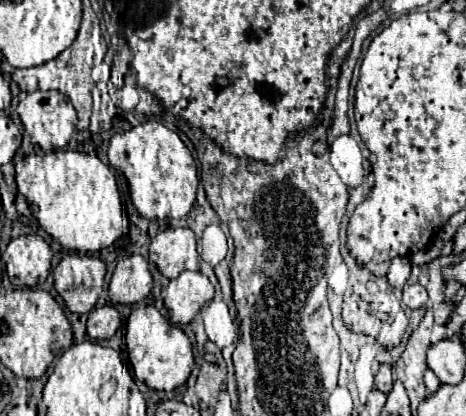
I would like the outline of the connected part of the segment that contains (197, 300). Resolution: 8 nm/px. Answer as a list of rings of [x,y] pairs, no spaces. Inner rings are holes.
[[[184,270],[166,286],[164,306],[174,324],[188,324],[212,296],[214,286],[202,272]]]

